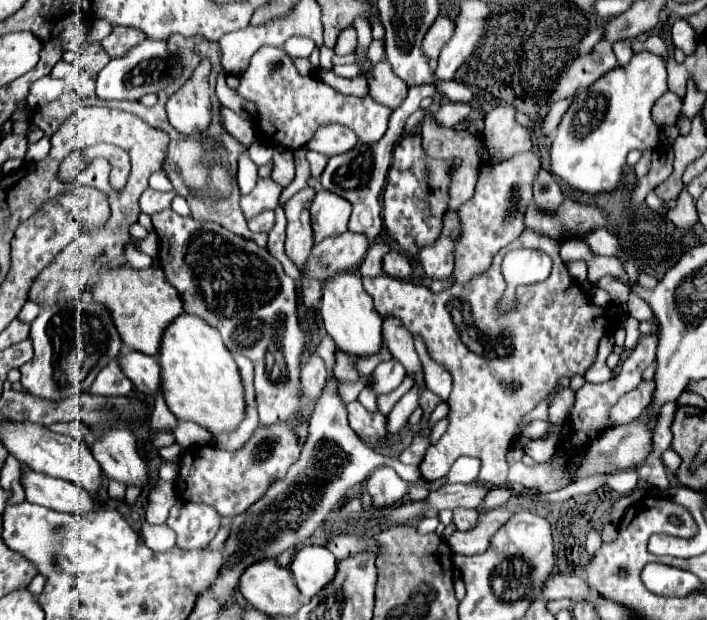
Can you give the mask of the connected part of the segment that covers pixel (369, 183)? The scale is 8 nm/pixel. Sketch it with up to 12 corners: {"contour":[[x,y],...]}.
{"contour":[[433,86],[409,88],[375,144],[331,156],[321,184],[353,204],[349,230],[375,240],[395,142]]}

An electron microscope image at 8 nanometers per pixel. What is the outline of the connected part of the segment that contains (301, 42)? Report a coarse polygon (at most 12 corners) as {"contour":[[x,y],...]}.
{"contour":[[293,36],[283,48],[291,58],[309,58],[315,46],[309,38]]}

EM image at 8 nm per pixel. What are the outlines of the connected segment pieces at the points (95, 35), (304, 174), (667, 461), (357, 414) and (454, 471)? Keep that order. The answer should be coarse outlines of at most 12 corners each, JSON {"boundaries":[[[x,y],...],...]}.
{"boundaries":[[[95,20],[87,40],[103,40],[111,34],[111,26]],[[303,148],[294,151],[296,174],[293,182],[283,189],[278,205],[308,186],[309,163]],[[673,450],[663,454],[663,464],[671,474],[677,474],[681,456]],[[357,400],[347,406],[349,426],[363,442],[385,440],[387,416],[367,412]],[[460,457],[447,482],[475,482],[480,460]]]}

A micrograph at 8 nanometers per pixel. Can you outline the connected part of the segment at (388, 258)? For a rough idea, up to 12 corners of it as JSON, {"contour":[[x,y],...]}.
{"contour":[[391,250],[383,258],[383,272],[407,278],[411,262],[405,254]]}

